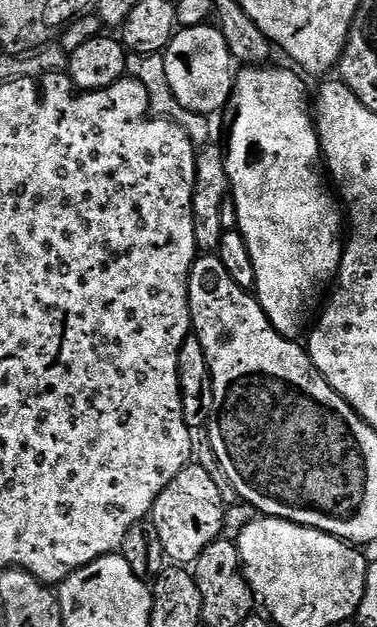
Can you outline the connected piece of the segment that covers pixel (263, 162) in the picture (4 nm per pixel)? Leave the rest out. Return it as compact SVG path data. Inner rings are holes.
M245 66L240 69L233 84L233 125L229 128L225 169L229 175L231 202L237 211L235 228L243 234L247 250L251 250L251 263L255 266L256 298L279 334L297 338L301 327L310 323L318 307L313 292L319 291L329 279L330 283L341 271L343 212L334 193L325 189L326 177L319 163L321 144L317 140L310 101L309 104L305 101L302 77L292 67L273 67Z

